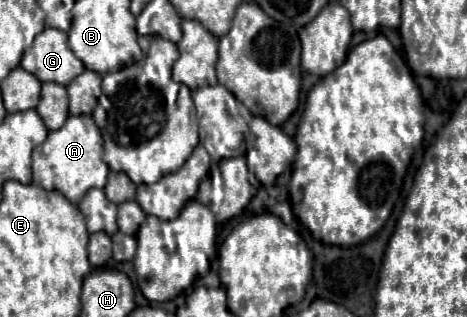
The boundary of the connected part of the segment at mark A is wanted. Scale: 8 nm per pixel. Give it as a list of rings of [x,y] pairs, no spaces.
[[[69,116],[67,122],[59,130],[49,132],[47,140],[33,152],[33,182],[37,186],[43,186],[45,190],[57,190],[69,202],[77,204],[89,188],[103,188],[107,182],[109,168],[101,156],[103,156],[103,138],[101,138],[101,130],[95,126],[93,118],[91,116]]]

